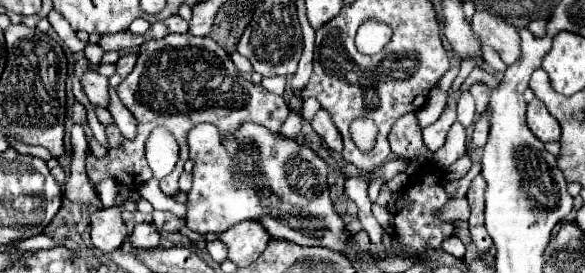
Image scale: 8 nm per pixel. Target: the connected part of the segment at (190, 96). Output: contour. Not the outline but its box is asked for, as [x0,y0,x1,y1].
[86,32,286,196]

